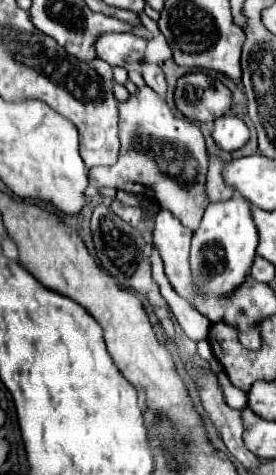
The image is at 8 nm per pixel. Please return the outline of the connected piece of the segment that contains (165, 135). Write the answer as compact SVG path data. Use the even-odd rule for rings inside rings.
M142 87L136 95L132 95L126 103L118 103L120 109L120 157L112 167L94 167L88 171L88 179L92 187L112 187L130 191L136 195L146 195L148 199L156 201L162 209L168 209L184 227L196 231L198 229L198 217L202 217L208 201L204 183L206 183L206 169L208 169L208 155L202 131L196 123L192 123L186 117L178 117L170 111L168 103L160 99L150 87Z

